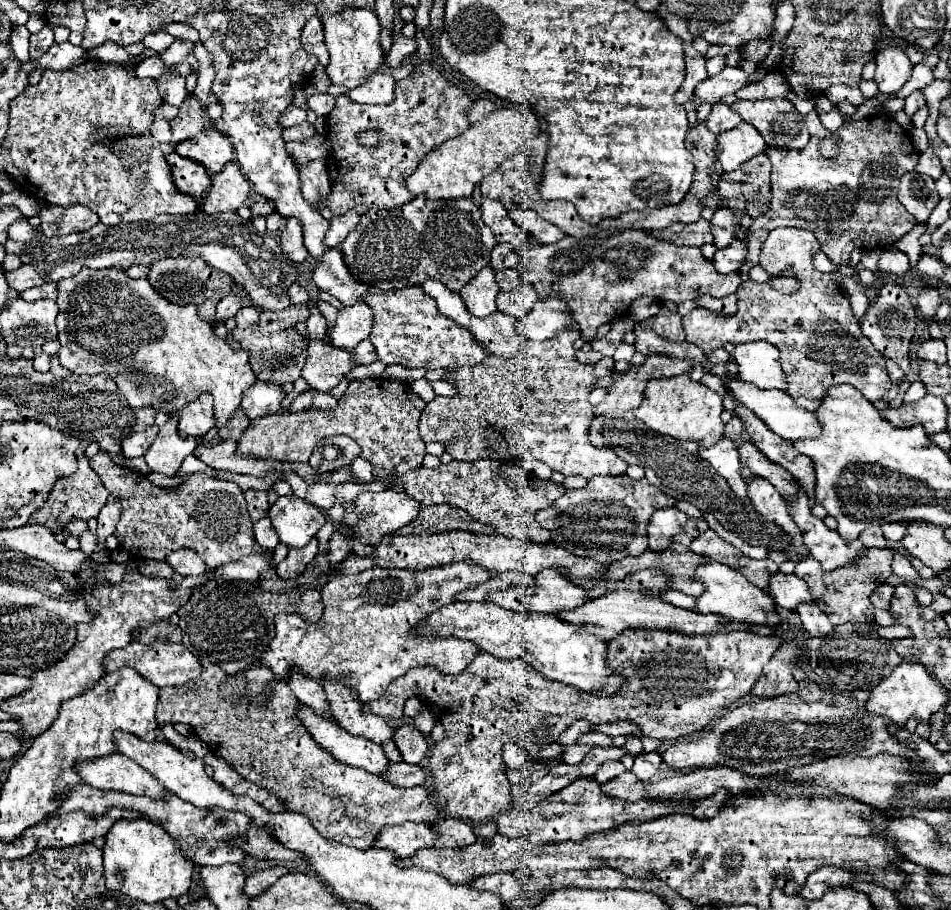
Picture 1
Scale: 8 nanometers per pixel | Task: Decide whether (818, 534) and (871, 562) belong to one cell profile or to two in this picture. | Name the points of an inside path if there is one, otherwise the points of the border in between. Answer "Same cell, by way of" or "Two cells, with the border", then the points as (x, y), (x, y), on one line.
Two cells, with the border (812, 556), (823, 567), (823, 570), (833, 571), (843, 566), (852, 565), (852, 563), (858, 563), (866, 549)

